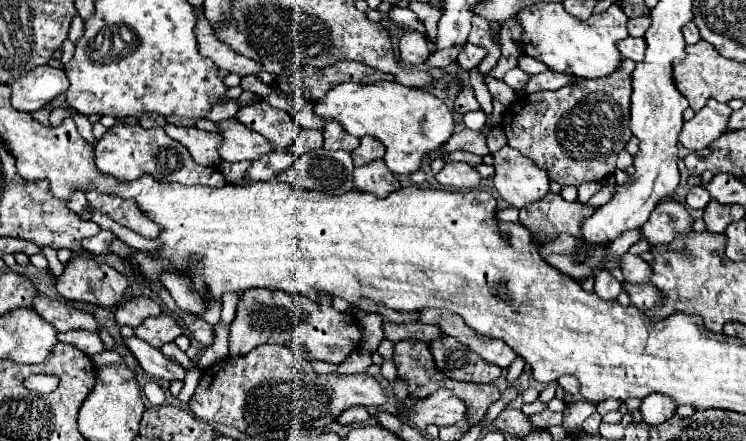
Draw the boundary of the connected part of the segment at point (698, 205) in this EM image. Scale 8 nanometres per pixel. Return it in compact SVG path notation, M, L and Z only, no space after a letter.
M694 186L694 188L688 192L685 202L689 208L700 210L704 209L710 200L711 197L708 191L704 190L702 186Z

